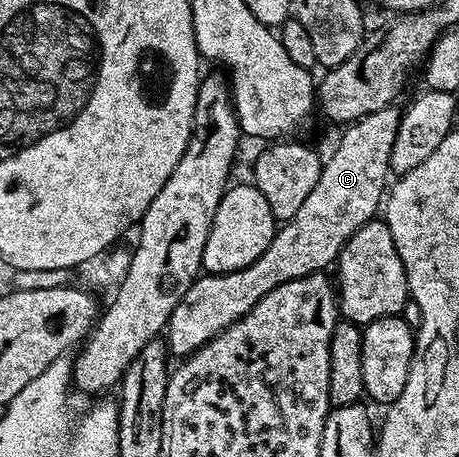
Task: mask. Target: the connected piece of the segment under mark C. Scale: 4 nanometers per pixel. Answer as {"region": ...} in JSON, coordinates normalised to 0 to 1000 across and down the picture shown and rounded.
{"region":[[[841,232],[821,245],[797,249],[776,267],[763,269],[756,284],[739,302],[730,330],[710,339],[704,357],[704,374],[682,411],[664,446],[656,446],[647,473],[638,473],[627,486],[614,488],[601,501],[586,543],[551,578],[542,578],[529,591],[499,595],[497,600],[451,600],[427,608],[425,619],[403,639],[403,648],[386,665],[377,691],[364,705],[359,746],[375,777],[414,779],[444,757],[449,748],[471,740],[479,726],[519,696],[532,696],[540,683],[595,630],[603,630],[617,617],[630,617],[638,608],[660,608],[669,600],[691,600],[710,593],[712,580],[728,575],[747,549],[754,530],[763,530],[767,516],[782,510],[784,499],[797,486],[819,475],[824,451],[832,449],[841,416],[843,389],[850,383],[850,341],[856,328],[856,311],[865,298],[867,276],[874,267],[871,239],[861,232]]]}

